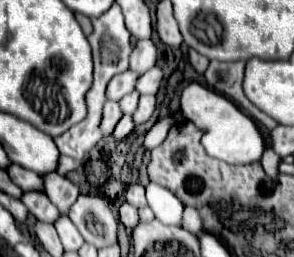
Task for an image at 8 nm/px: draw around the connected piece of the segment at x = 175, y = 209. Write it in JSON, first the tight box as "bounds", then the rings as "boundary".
{"bounds":[147,182,183,226],"boundary":[[[149,182],[147,184],[147,204],[153,210],[155,218],[167,226],[181,226],[183,204],[163,186]]]}

